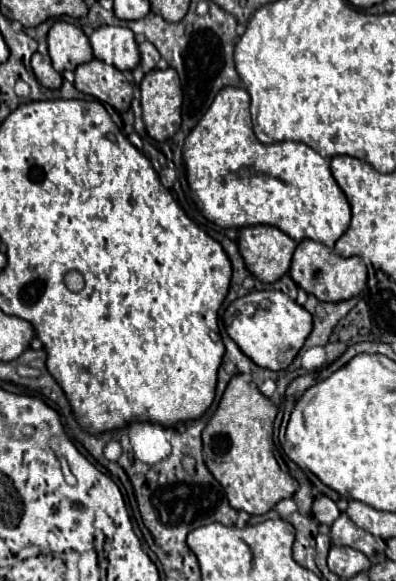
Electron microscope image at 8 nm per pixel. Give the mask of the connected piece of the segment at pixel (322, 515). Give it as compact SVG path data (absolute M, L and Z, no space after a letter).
M321 495L315 499L313 503L313 519L317 523L325 523L325 525L333 525L333 521L339 517L339 509L335 505L335 501L331 501L329 497Z

